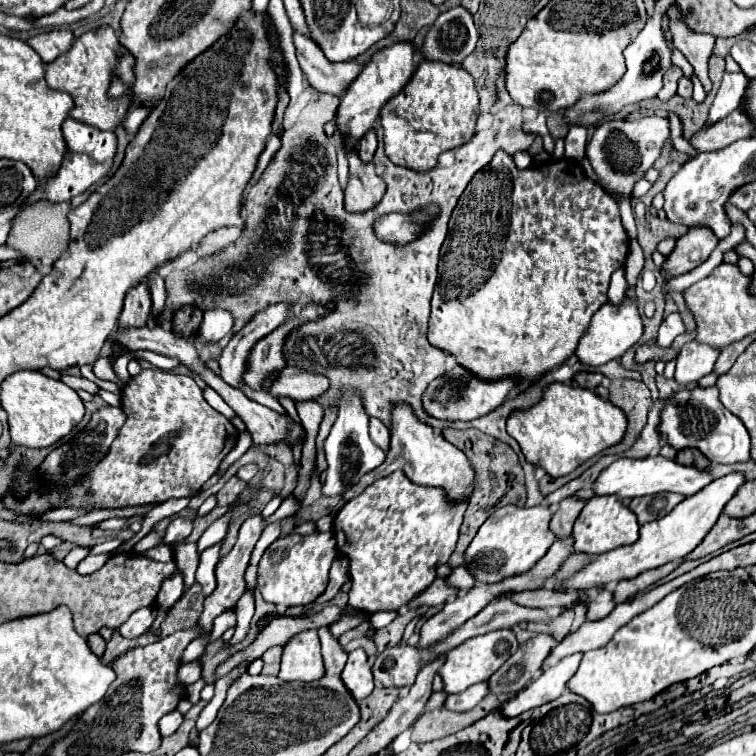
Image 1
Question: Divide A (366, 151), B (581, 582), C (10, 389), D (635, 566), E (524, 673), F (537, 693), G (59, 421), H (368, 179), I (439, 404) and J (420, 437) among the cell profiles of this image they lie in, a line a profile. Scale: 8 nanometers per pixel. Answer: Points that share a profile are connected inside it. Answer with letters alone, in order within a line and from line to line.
A
B D
C G
E
F
H
I
J

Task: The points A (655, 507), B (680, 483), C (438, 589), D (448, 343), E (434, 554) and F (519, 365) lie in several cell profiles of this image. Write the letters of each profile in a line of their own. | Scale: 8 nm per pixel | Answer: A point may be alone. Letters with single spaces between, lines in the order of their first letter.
A
B
C
D F
E

